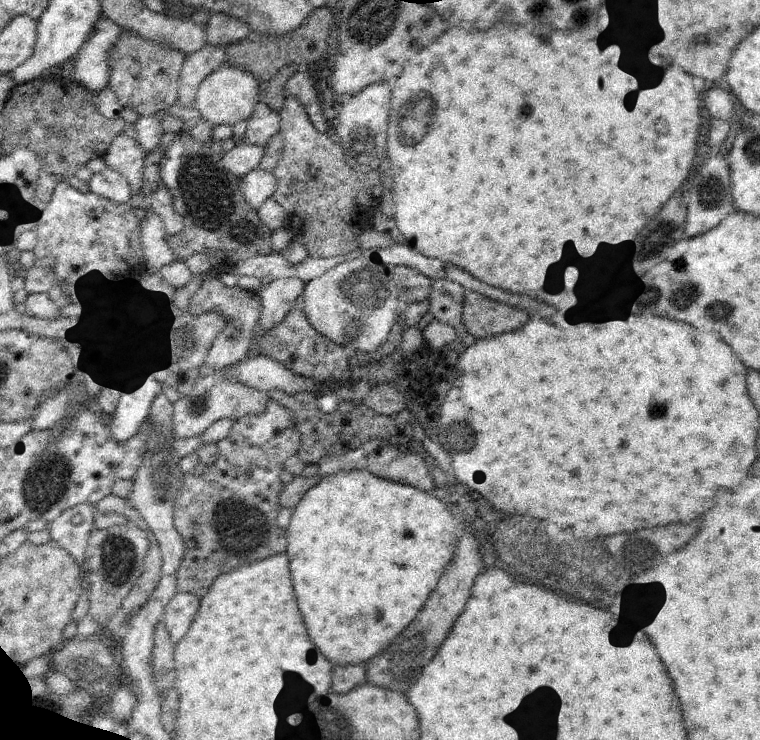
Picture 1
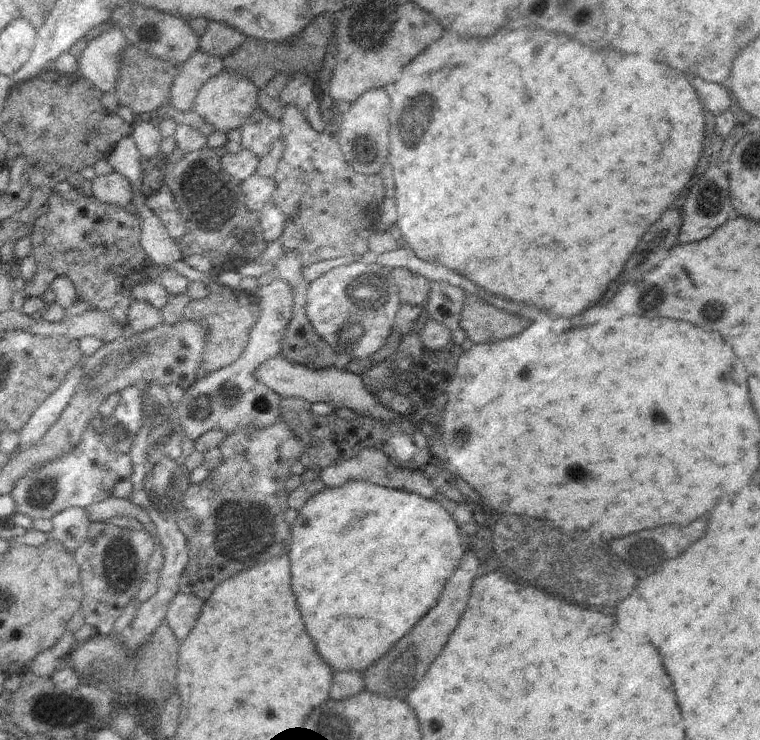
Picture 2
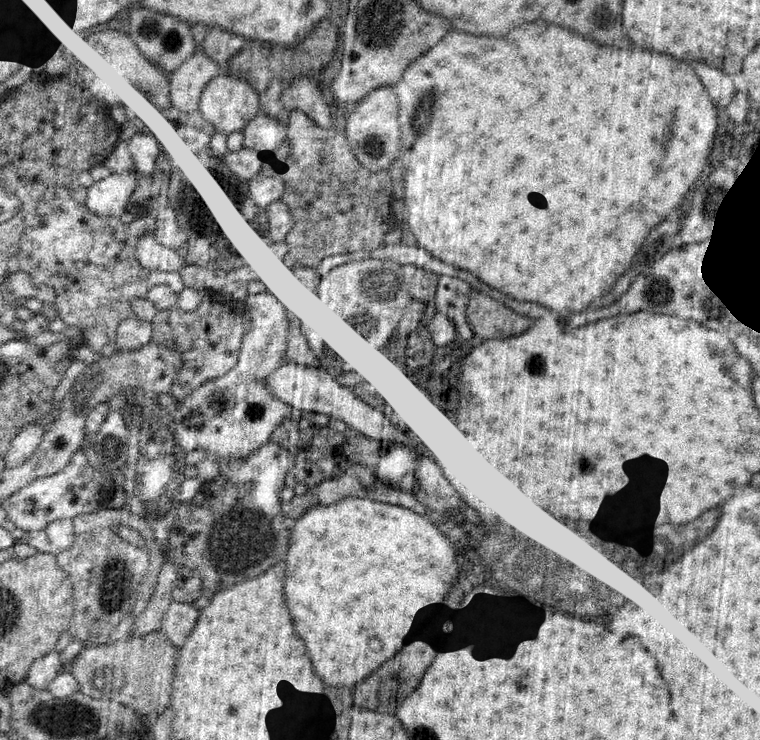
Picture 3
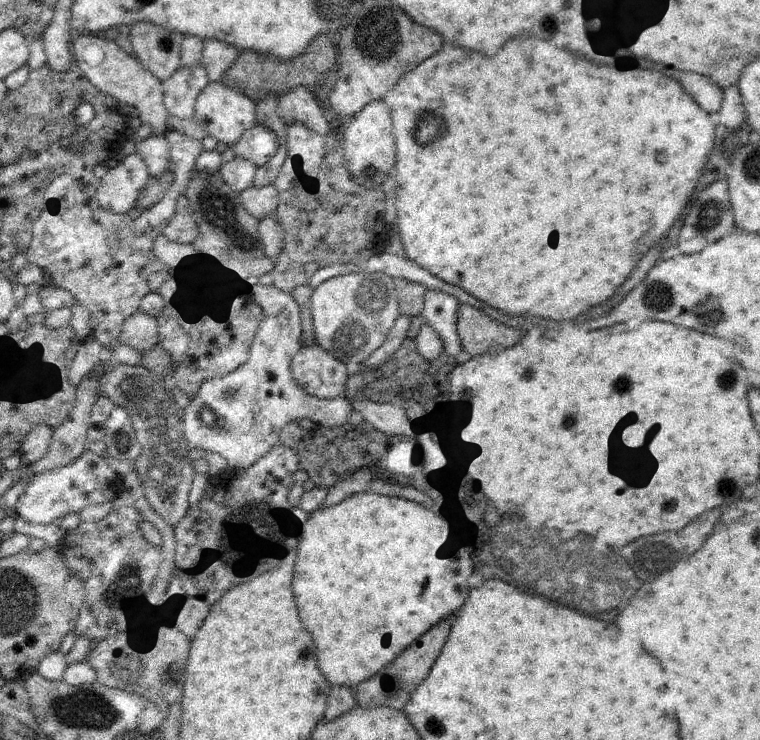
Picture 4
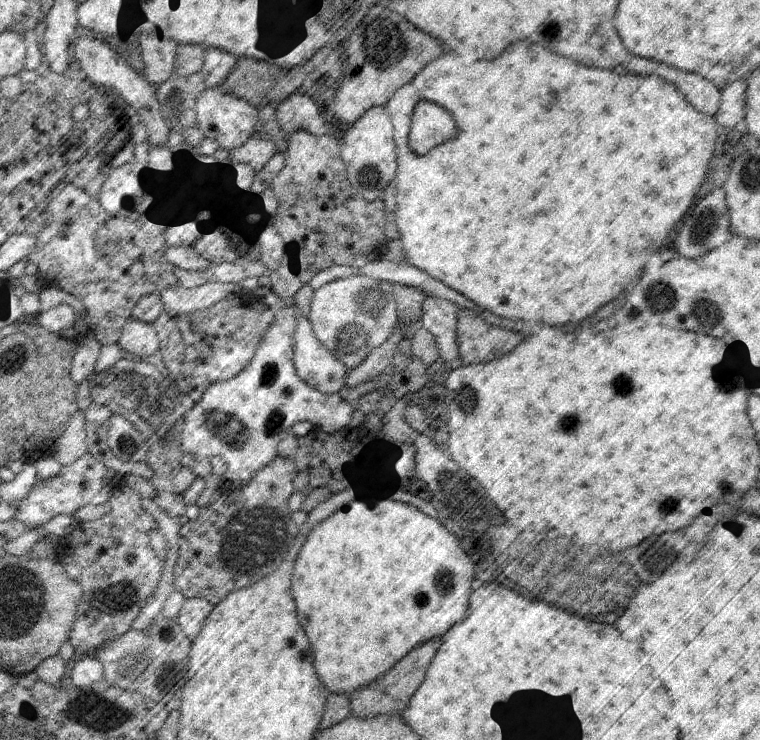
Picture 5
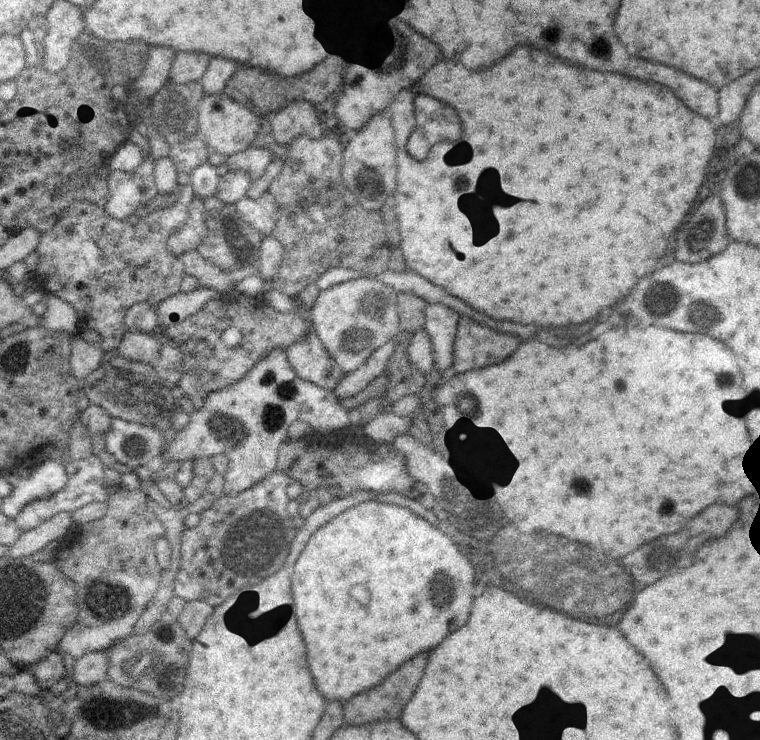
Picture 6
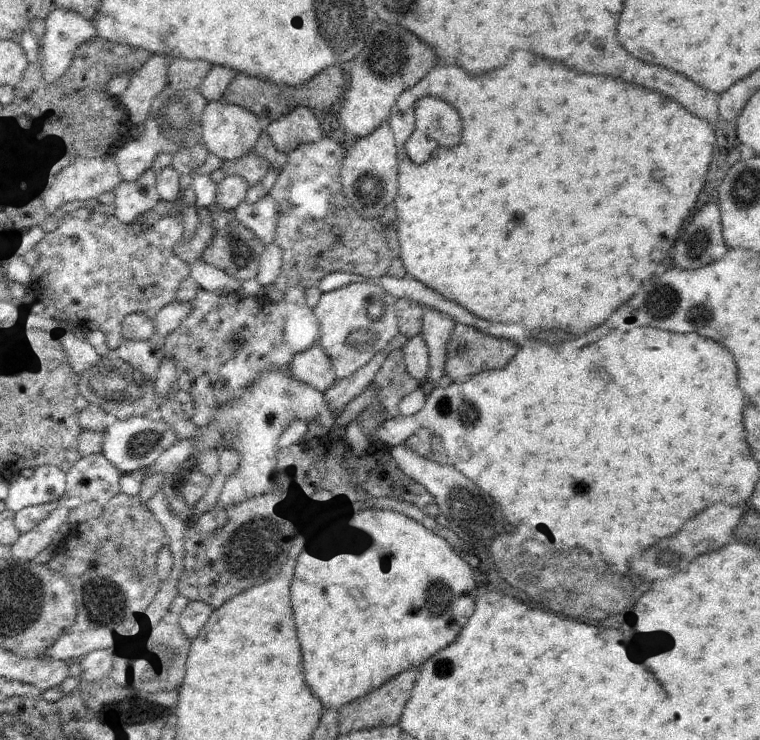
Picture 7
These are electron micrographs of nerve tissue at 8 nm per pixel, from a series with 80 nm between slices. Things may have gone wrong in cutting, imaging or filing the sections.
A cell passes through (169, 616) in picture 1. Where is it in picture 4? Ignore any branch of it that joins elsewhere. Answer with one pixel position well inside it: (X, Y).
(193, 612)

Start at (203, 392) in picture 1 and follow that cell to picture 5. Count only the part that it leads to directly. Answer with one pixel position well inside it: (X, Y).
(243, 420)

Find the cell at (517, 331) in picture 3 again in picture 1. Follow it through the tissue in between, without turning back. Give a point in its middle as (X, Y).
(483, 318)

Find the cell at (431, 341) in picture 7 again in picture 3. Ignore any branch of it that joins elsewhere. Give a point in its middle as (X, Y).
(453, 294)

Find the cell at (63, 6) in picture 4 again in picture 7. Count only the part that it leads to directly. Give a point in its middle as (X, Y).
(66, 31)

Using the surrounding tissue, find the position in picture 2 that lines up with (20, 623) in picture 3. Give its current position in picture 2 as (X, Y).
(30, 613)

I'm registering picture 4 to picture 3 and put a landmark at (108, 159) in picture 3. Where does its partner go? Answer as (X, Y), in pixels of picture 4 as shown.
(114, 152)

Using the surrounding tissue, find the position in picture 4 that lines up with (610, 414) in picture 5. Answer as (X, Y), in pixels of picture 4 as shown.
(610, 414)

